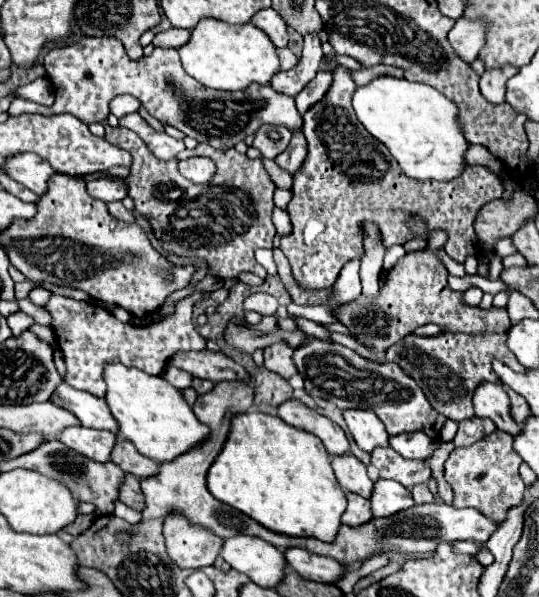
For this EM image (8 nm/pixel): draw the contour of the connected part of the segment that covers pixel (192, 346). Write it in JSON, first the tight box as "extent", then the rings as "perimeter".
{"extent":[43,292,206,396],"perimeter":[[[51,292],[49,302],[43,306],[51,314],[51,328],[55,332],[59,350],[63,354],[67,372],[65,382],[73,388],[103,396],[103,364],[121,362],[127,366],[141,368],[149,374],[161,374],[167,366],[167,358],[177,350],[203,350],[205,340],[193,326],[193,304],[203,299],[206,292],[195,292],[175,302],[175,312],[165,314],[161,320],[147,326],[133,326],[117,320],[107,308],[93,306],[63,294]]]}

